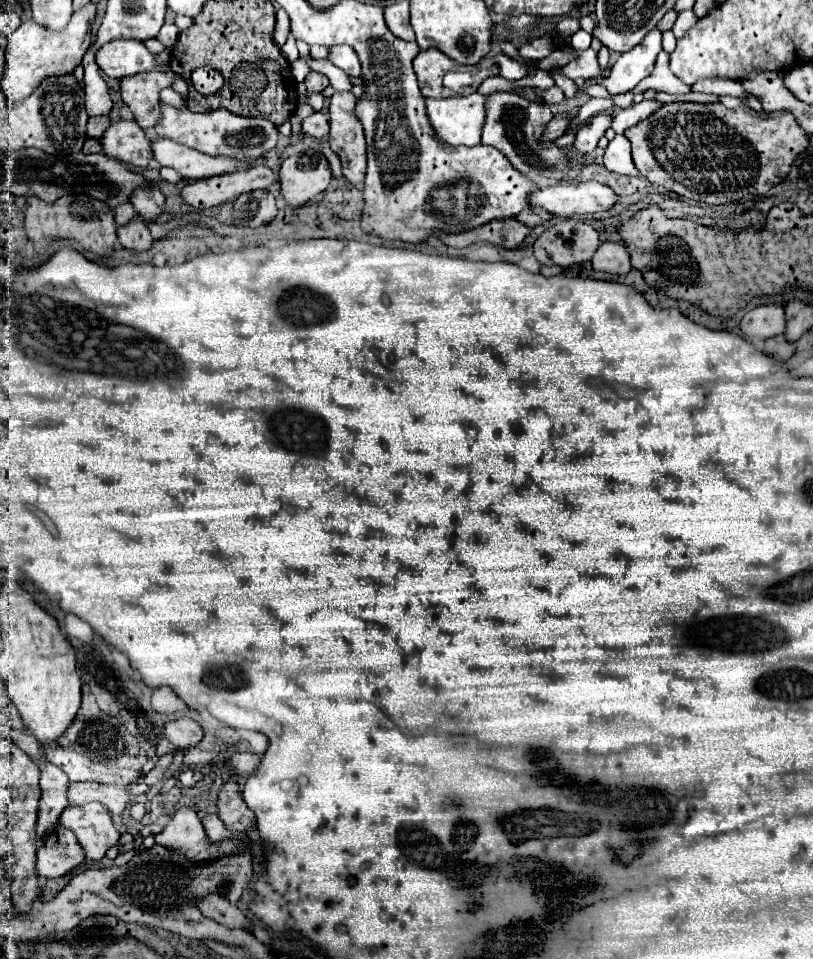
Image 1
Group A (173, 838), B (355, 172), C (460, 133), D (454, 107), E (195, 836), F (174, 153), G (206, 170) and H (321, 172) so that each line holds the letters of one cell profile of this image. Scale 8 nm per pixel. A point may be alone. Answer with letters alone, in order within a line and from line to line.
A E
B
C D
F G
H

